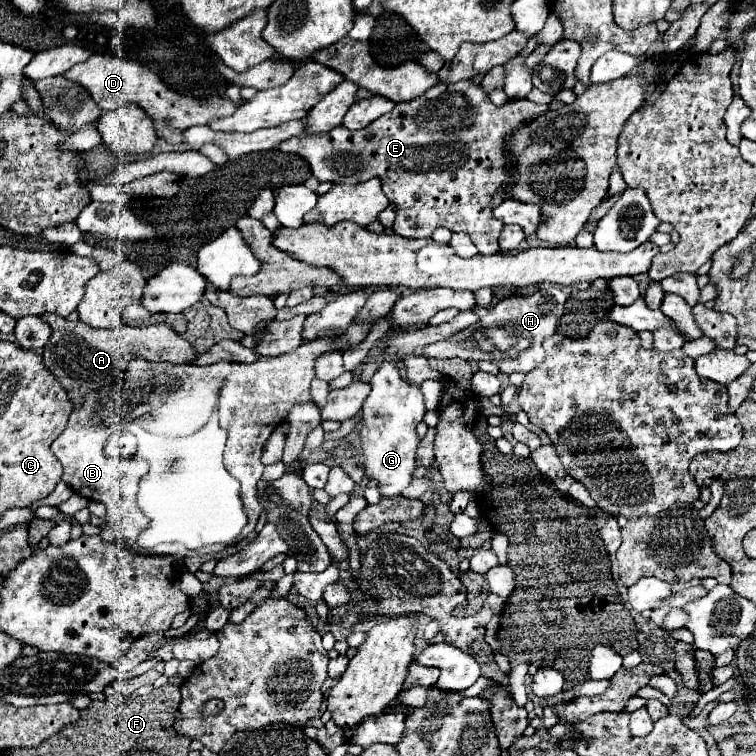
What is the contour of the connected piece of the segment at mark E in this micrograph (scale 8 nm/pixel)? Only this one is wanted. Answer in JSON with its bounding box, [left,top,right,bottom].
[281,80,545,254]

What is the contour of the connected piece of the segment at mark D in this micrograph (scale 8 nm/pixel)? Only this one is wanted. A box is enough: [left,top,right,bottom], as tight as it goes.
[63,54,235,144]

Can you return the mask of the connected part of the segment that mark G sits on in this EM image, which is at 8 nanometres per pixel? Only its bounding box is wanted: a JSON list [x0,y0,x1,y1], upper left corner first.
[355,362,425,498]

